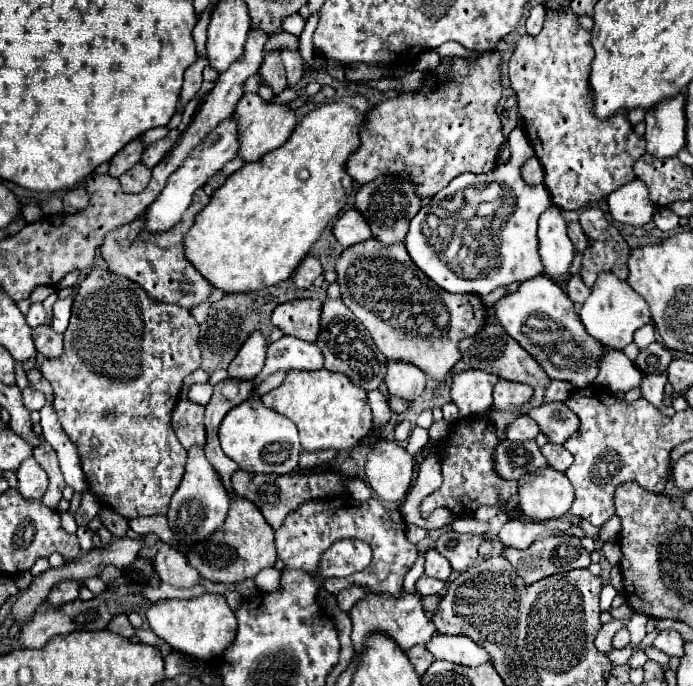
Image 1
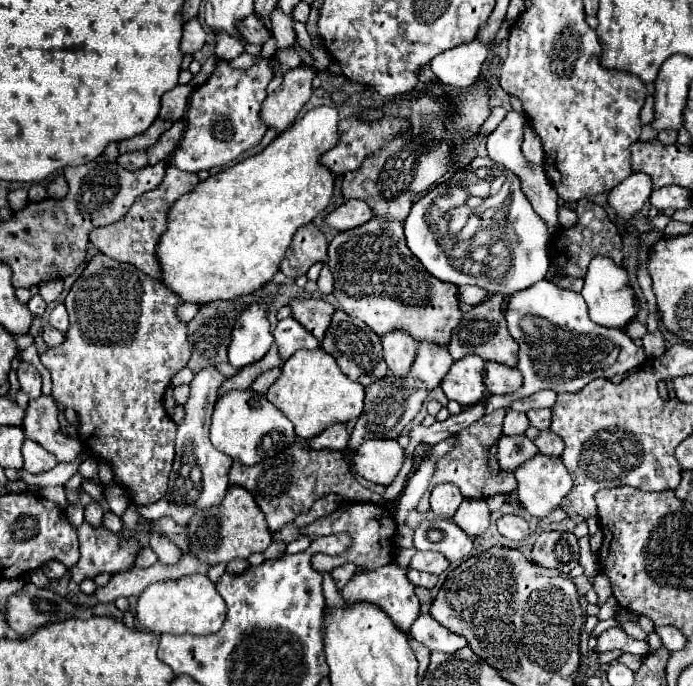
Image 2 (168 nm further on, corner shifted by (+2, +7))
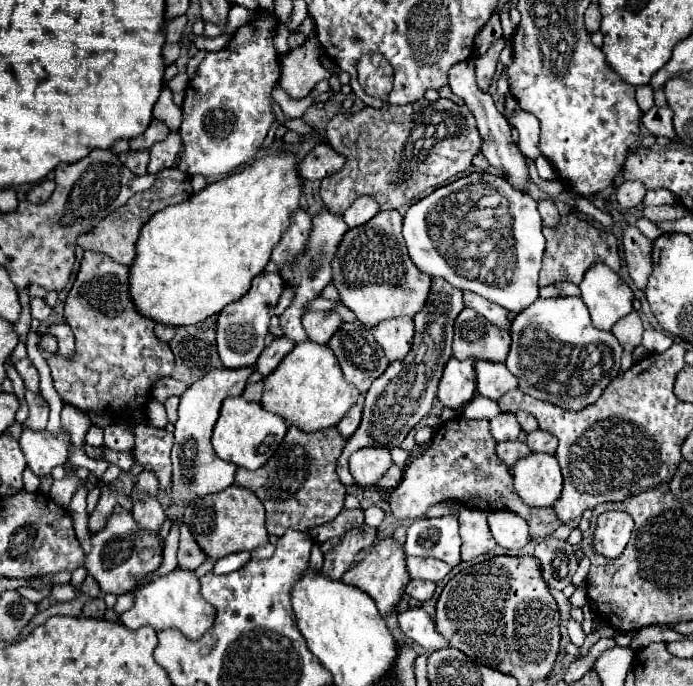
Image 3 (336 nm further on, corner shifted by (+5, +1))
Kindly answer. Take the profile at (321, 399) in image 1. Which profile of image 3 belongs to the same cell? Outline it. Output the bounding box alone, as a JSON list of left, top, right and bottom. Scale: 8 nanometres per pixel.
[261,340,359,432]

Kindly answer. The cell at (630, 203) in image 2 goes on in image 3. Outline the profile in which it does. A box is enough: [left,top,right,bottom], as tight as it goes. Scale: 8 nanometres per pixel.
[617,182,647,210]

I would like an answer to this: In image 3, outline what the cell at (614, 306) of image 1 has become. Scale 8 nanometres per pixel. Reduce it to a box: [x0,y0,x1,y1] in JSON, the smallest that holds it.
[579,264,633,330]

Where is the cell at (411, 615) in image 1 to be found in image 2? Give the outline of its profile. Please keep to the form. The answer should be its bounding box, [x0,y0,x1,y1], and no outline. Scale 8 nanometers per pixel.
[342,560,420,630]

